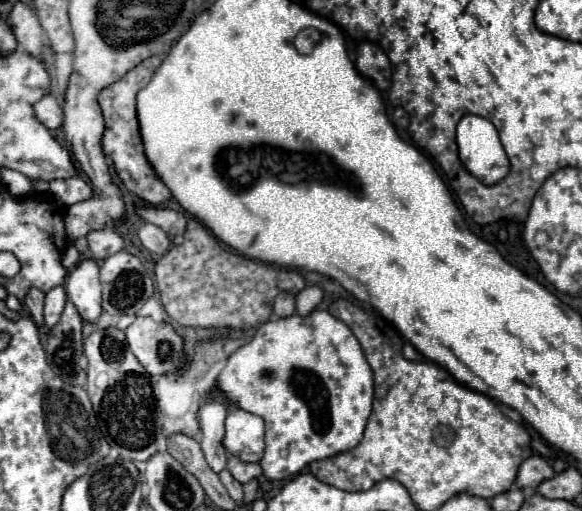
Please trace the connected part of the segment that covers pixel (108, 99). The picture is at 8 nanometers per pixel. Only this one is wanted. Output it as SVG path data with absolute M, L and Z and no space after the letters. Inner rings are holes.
M151 56L147 60L143 60L139 66L135 66L133 70L129 70L125 74L125 78L113 82L111 86L103 88L98 95L98 103L103 110L103 118L105 122L105 131L102 137L102 149L105 156L109 156L113 160L113 168L117 172L117 176L121 178L121 182L125 184L127 190L135 192L141 200L145 200L151 206L161 206L171 198L169 188L163 184L163 180L155 174L153 166L149 164L149 160L145 158L143 152L143 142L139 136L139 122L137 122L137 112L135 112L135 96L137 92L149 84L149 80L153 78L155 70L161 64L161 56Z

